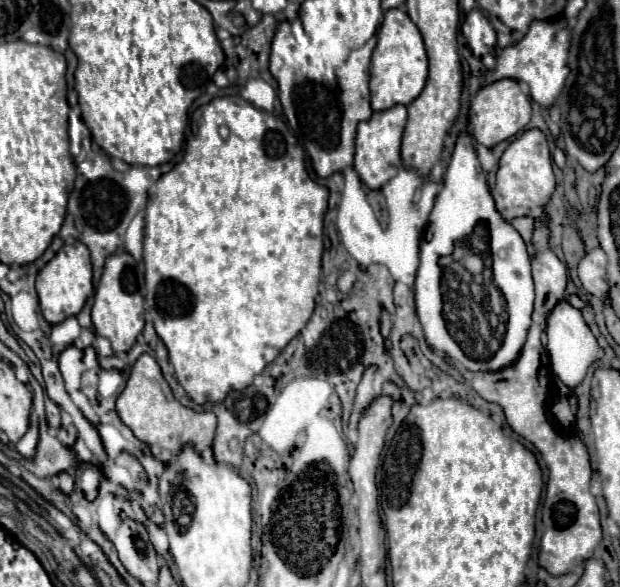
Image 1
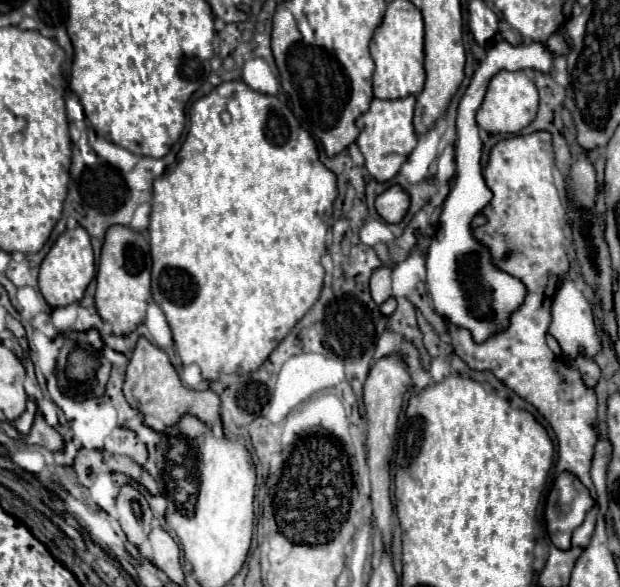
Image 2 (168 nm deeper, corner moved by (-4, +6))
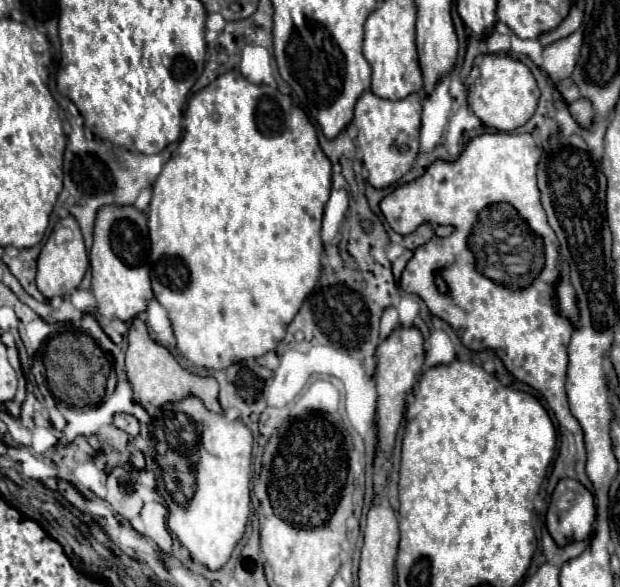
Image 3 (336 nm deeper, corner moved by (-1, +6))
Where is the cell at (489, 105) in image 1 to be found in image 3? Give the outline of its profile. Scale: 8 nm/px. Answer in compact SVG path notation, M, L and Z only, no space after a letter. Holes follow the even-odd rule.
M483 55L479 69L481 75L469 93L469 109L483 125L497 131L515 131L517 127L523 127L533 117L539 101L539 89L531 71L509 55Z

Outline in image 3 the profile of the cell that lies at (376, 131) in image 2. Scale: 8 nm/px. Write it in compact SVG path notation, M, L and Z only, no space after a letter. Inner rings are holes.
M363 93L355 105L355 125L357 125L357 145L361 149L363 165L369 173L367 181L381 189L397 183L413 165L419 149L419 127L421 127L421 99L417 93L401 101L389 101Z

